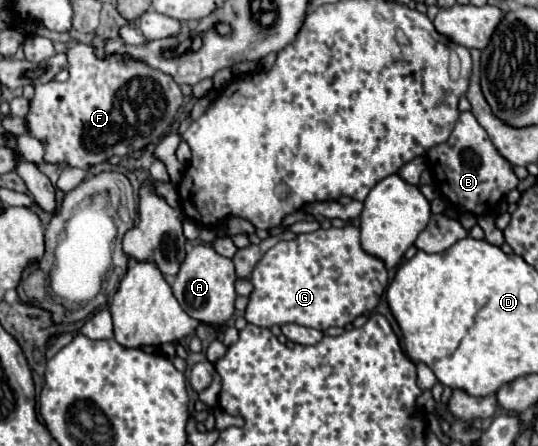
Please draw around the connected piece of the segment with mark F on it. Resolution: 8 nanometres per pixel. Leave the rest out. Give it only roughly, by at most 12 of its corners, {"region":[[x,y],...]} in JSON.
{"region":[[69,54],[29,132],[75,168],[157,140],[183,104],[145,64]]}

